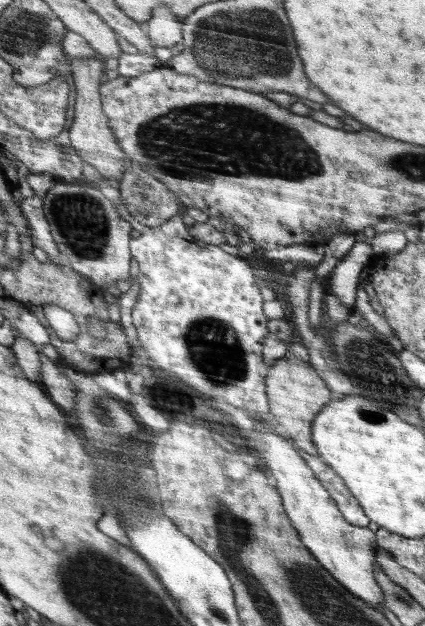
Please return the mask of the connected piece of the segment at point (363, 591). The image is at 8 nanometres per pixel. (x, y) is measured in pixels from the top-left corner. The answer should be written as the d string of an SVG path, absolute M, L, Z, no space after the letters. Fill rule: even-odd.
M254 419L254 431L250 433L248 443L253 445L251 451L256 457L265 459L263 463L273 472L279 488L279 495L283 497L283 507L290 516L291 523L295 523L302 542L314 554L314 558L330 572L335 580L353 596L359 597L367 606L375 610L383 610L384 599L382 589L379 588L377 576L374 574L375 555L377 555L376 534L367 528L360 528L348 521L323 487L321 480L314 475L314 470L302 458L301 451L290 443L284 432L270 427L265 419Z

